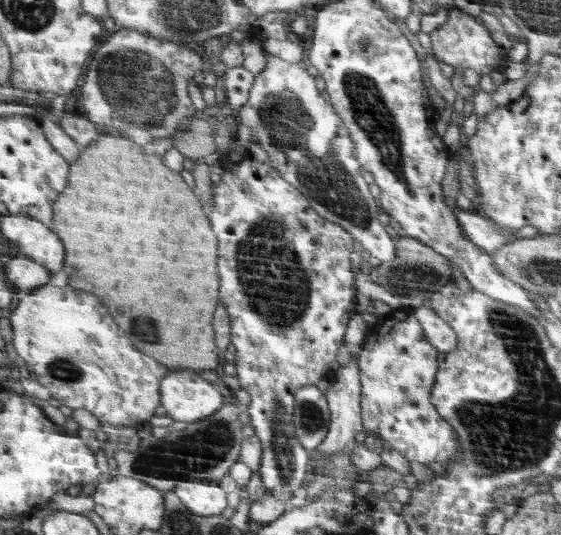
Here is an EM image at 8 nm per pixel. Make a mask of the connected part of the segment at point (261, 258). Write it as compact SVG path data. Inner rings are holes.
M247 158L243 159L237 163L227 161L224 166L225 172L223 176L221 176L221 180L218 183L213 184L213 212L209 210L209 218L213 218L213 230L217 230L217 238L221 238L221 278L225 278L225 290L221 290L221 302L225 304L225 308L227 308L227 314L229 314L229 318L233 318L233 324L231 324L231 344L236 348L236 354L233 358L230 358L235 365L235 368L238 372L237 378L239 379L239 383L241 384L241 389L245 390L249 396L251 396L251 403L249 406L245 408L245 417L255 429L256 437L260 440L262 446L262 459L260 462L260 467L258 468L259 473L261 473L261 481L263 481L263 485L265 485L265 490L268 494L273 495L273 497L277 499L283 499L285 503L291 502L291 496L293 496L293 492L301 486L301 480L303 480L303 476L305 476L305 456L307 456L307 452L305 452L305 446L301 445L299 439L296 436L295 425L293 425L293 412L295 410L295 393L301 389L303 386L313 386L316 385L319 381L323 380L323 376L326 376L327 370L329 370L329 364L335 360L335 354L337 354L337 348L343 344L343 336L347 336L345 334L345 328L348 328L347 322L351 316L356 315L355 304L353 304L353 298L355 298L355 288L353 286L353 272L351 272L351 262L349 262L349 250L353 248L353 242L351 242L351 236L345 232L345 228L339 226L337 223L329 222L329 219L323 218L318 211L314 211L311 207L311 204L308 202L308 199L305 198L304 194L301 194L300 191L296 189L292 185L292 183L287 182L284 178L281 178L280 172L271 166L271 164L263 161L259 161L257 159Z

